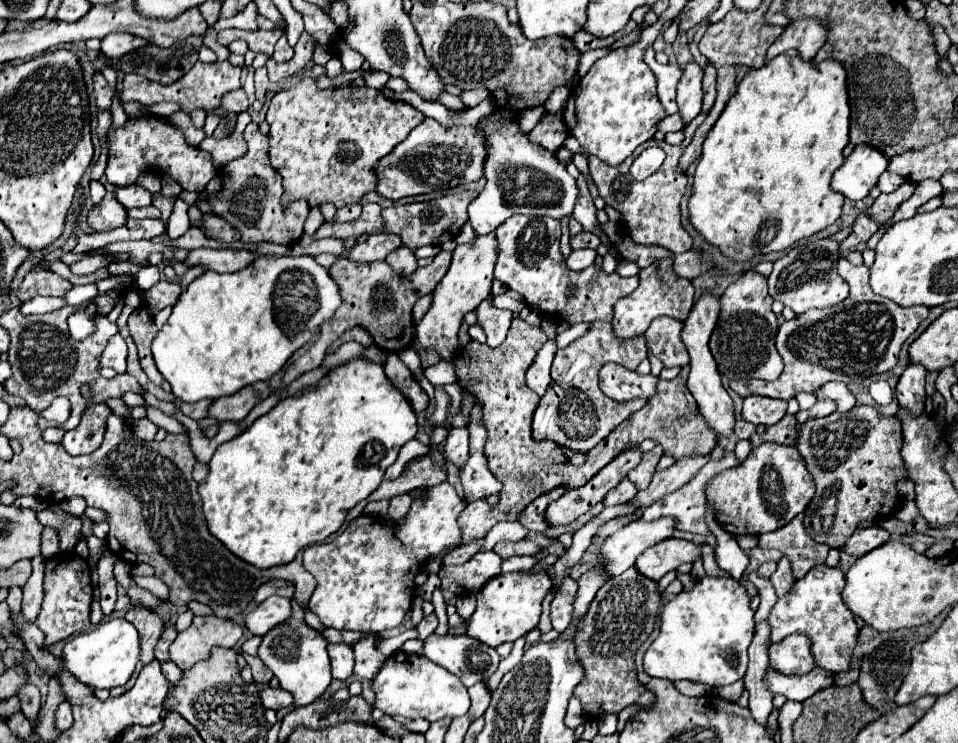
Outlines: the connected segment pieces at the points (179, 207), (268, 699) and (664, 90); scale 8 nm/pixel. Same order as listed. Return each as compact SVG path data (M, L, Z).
M181 198L175 200L172 214L166 226L167 234L170 239L178 239L191 228L188 209L188 204Z
M265 687L265 689L261 691L261 703L263 703L265 709L279 711L279 709L285 709L285 707L291 707L291 705L293 705L293 695L289 695L289 693L283 691L281 687L279 687L279 689Z
M651 45L645 49L643 61L647 63L647 67L649 67L649 69L655 73L655 77L657 77L657 93L659 93L659 99L661 99L665 111L667 111L669 115L677 113L675 87L677 87L677 81L681 79L681 67L657 63L657 61L655 61L655 51L653 51Z

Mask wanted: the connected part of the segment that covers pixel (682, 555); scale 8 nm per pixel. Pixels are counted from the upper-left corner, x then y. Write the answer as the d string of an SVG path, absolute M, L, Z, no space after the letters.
M665 539L665 543L645 549L633 567L647 579L659 581L665 573L677 569L681 563L693 563L697 557L701 557L701 545L683 539Z

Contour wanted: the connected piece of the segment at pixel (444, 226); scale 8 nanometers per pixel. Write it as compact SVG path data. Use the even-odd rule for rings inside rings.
M461 191L461 193L445 195L445 197L439 197L433 201L425 201L425 203L387 207L381 211L383 231L399 235L403 245L407 245L411 251L415 251L423 245L441 245L459 235L463 223L467 221L467 207L477 195L479 195L477 191Z

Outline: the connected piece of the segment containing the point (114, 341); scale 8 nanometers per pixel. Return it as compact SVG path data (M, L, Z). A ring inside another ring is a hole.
M117 333L107 341L107 347L101 353L101 367L113 367L117 373L125 373L127 367L127 345Z

